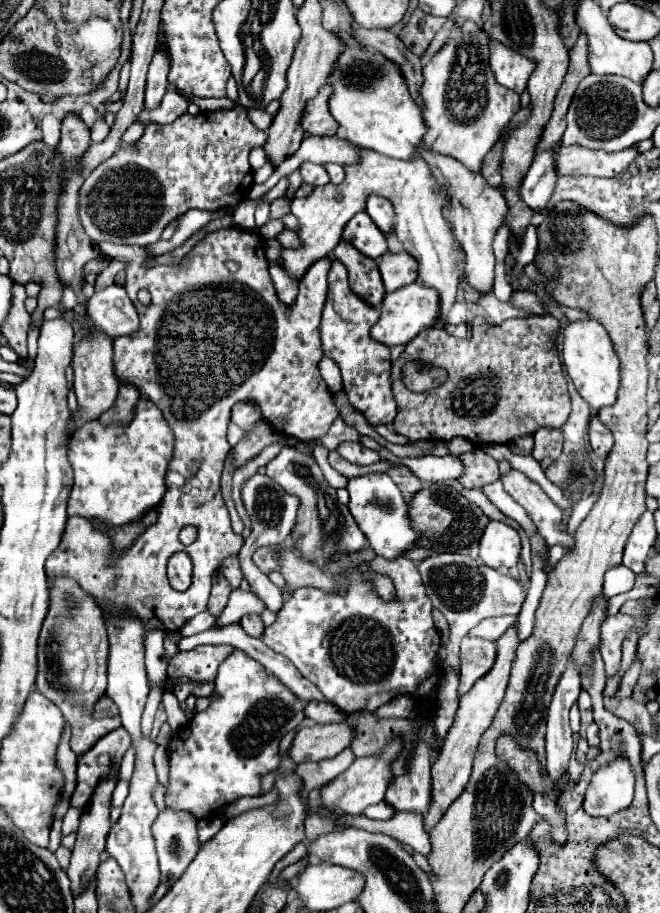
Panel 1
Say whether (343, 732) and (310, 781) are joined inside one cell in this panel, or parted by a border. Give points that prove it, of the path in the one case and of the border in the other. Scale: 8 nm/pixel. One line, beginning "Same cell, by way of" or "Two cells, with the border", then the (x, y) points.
Two cells, with the border (298, 765), (303, 764), (304, 762), (316, 763), (321, 762), (325, 759), (338, 757), (346, 748), (350, 747)

